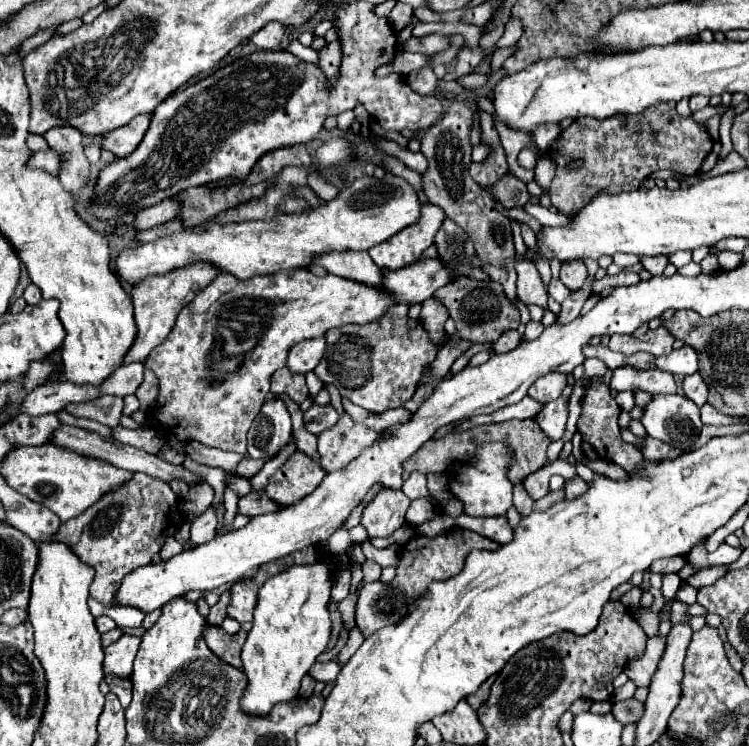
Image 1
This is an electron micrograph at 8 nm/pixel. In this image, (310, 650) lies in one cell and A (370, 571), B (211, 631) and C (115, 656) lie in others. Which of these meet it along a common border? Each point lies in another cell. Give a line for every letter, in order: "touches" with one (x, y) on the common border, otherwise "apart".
A: apart
B: touches (241, 651)
C: apart

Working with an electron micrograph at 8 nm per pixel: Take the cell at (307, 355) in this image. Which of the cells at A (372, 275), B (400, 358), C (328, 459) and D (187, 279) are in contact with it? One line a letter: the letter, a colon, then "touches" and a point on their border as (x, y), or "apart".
A: apart
B: touches (323, 354)
C: apart
D: apart

